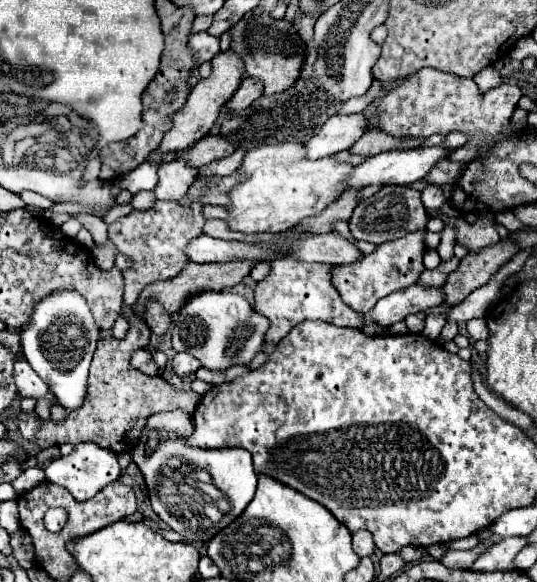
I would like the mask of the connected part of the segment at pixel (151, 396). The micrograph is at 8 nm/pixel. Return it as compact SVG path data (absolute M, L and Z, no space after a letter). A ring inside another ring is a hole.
M130 316L130 330L126 338L116 340L100 340L100 350L92 358L90 366L90 382L88 382L88 396L84 406L70 412L62 424L54 424L52 420L42 422L36 414L20 414L20 434L26 440L38 442L42 448L66 442L94 442L112 452L126 452L134 448L136 436L140 426L144 426L146 418L154 412L166 410L184 410L192 414L200 402L200 394L196 392L182 392L170 386L164 378L142 374L130 368L130 356L134 350L144 348L150 338L150 328L144 320ZM132 438L132 444L130 444Z

